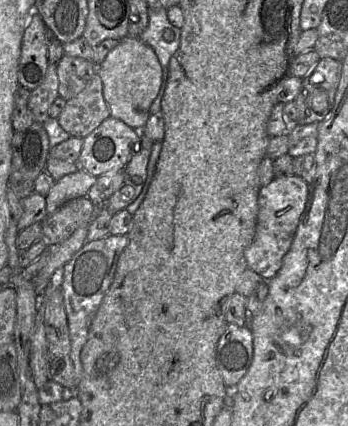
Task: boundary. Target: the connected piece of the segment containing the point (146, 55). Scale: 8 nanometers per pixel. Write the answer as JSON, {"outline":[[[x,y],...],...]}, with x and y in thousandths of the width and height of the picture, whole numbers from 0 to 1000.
{"outline":[[[359,87],[279,155],[279,171],[296,192],[296,221],[316,272],[411,312],[434,270],[431,251],[466,197],[466,155],[440,113],[397,87]]]}

